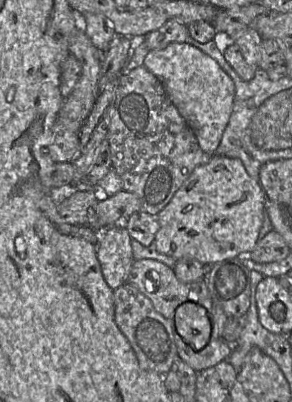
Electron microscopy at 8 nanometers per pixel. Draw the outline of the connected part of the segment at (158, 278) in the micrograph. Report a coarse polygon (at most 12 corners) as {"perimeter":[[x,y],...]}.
{"perimeter":[[154,259],[134,260],[128,282],[173,321],[195,301],[210,315],[204,278],[185,284]]}

